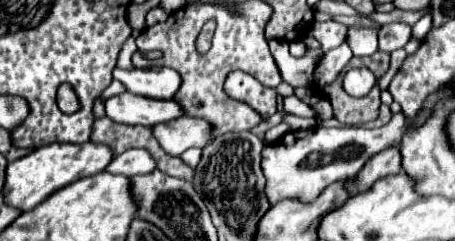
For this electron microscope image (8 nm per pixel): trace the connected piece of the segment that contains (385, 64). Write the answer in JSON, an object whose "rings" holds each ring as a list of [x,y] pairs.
{"rings":[[[377,50],[375,54],[371,56],[365,56],[365,58],[353,58],[345,70],[349,68],[355,68],[355,66],[365,66],[369,68],[371,72],[375,72],[375,76],[383,76],[389,68],[389,54],[383,54],[381,50]]]}

